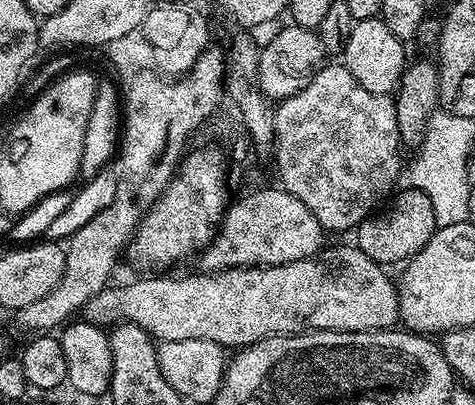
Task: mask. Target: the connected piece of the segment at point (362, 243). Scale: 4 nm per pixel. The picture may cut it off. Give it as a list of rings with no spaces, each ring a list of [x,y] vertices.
[[[406,189],[403,192],[398,191],[392,197],[394,200],[387,210],[370,215],[355,229],[355,236],[357,236],[355,244],[359,250],[365,252],[370,259],[382,266],[390,266],[389,264],[393,262],[402,263],[410,259],[428,243],[437,229],[429,197],[420,190]]]

